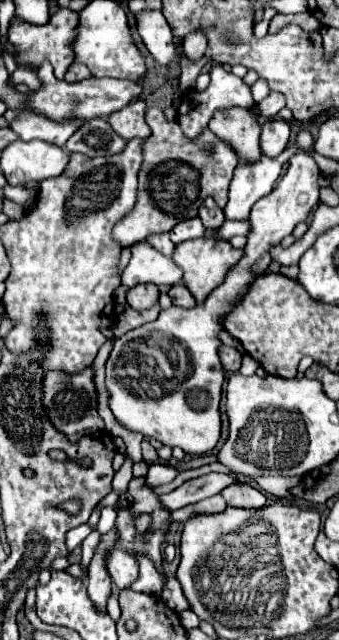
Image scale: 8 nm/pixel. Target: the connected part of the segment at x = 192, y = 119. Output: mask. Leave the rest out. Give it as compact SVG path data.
M211 68L209 88L205 92L193 90L181 98L181 106L177 110L179 124L189 138L195 138L207 128L207 122L213 116L213 112L227 106L255 106L251 90L235 74L225 72L223 68Z

